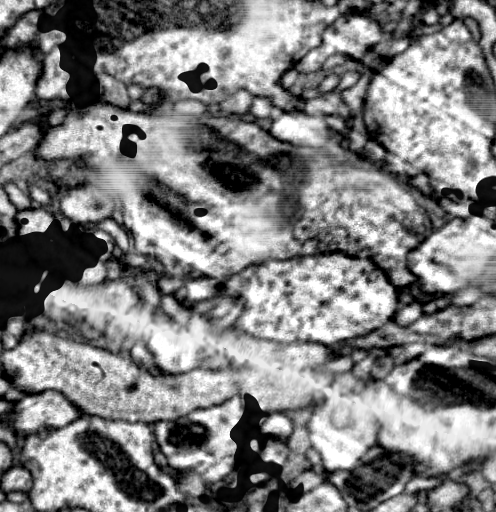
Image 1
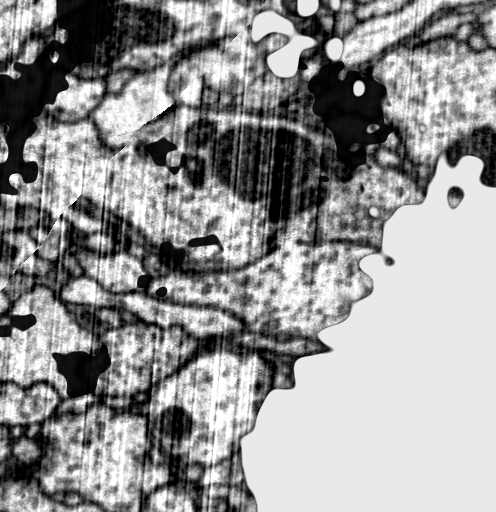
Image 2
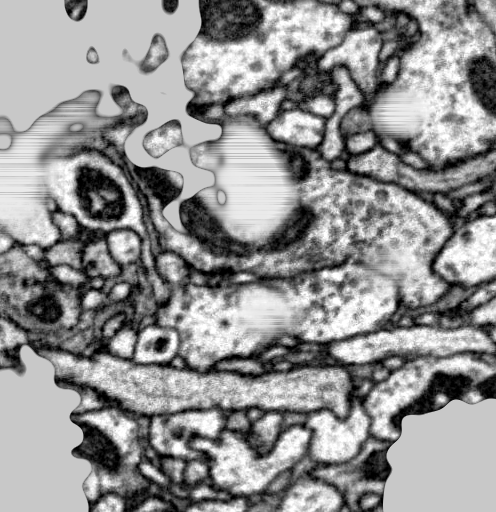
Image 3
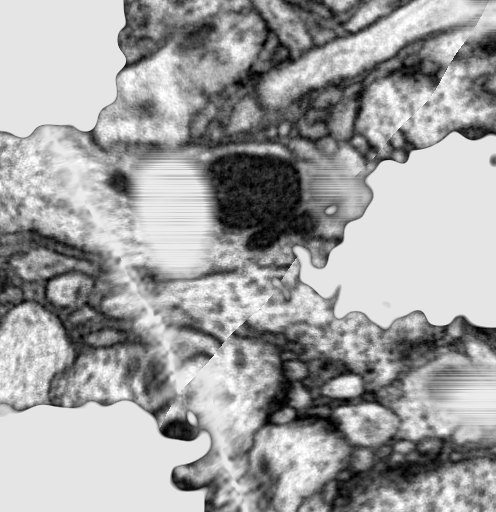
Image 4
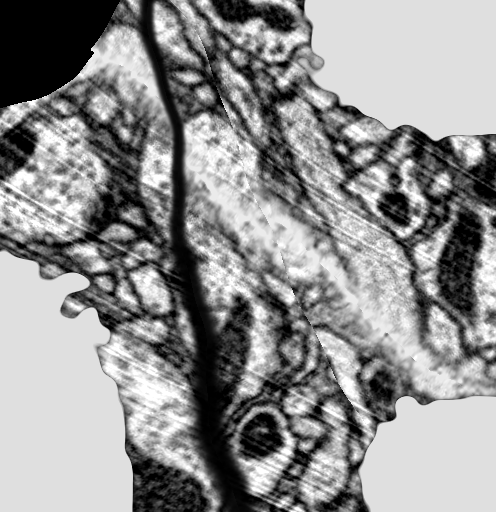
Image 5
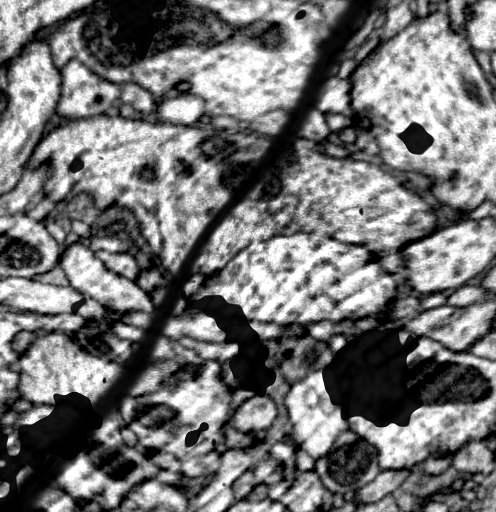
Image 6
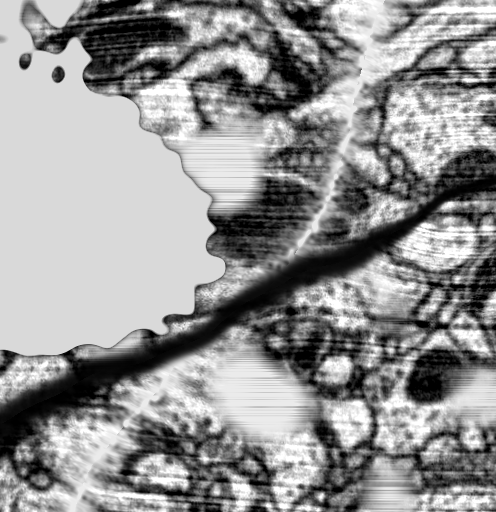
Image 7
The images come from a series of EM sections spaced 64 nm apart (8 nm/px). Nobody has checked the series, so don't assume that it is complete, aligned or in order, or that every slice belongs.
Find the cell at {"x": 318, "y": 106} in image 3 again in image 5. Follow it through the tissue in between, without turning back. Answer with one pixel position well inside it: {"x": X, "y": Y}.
{"x": 124, "y": 291}

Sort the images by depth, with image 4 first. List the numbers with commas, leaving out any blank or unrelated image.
4, 7, 2, 6, 1, 5, 3

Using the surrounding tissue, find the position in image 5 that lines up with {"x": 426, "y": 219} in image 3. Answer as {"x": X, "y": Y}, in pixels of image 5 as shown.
{"x": 157, "y": 139}

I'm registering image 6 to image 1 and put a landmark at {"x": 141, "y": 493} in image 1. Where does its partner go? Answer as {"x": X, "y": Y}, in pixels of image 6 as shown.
{"x": 111, "y": 465}

